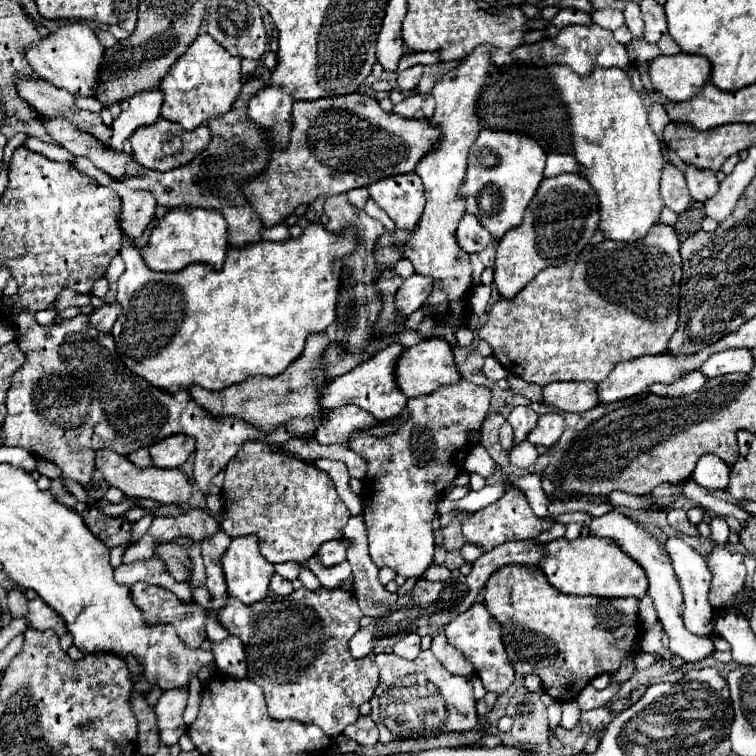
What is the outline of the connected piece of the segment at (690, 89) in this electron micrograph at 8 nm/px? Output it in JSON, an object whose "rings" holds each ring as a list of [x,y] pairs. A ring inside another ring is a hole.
{"rings":[[[676,54],[676,56],[656,56],[650,62],[650,78],[656,92],[672,102],[682,102],[692,98],[708,82],[710,62],[704,56]]]}

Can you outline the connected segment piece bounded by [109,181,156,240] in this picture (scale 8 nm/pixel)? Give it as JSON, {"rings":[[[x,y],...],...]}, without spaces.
{"rings":[[[113,181],[109,185],[115,190],[122,200],[122,216],[120,226],[126,236],[132,236],[132,240],[140,238],[146,226],[154,220],[154,208],[156,200],[150,192],[132,190],[120,181]]]}

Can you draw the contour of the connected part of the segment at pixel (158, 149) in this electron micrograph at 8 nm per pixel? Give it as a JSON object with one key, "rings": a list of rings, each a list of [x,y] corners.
{"rings":[[[158,118],[152,126],[144,126],[138,128],[132,136],[132,158],[150,170],[158,170],[158,172],[168,172],[172,168],[190,164],[202,150],[206,150],[206,146],[210,144],[210,130],[208,126],[198,126],[196,130],[184,130],[180,128],[180,124],[170,122],[166,118]]]}

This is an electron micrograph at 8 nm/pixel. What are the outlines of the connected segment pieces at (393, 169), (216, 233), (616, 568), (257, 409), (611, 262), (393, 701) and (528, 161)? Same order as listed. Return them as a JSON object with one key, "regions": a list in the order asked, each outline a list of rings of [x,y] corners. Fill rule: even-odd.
{"regions":[[[[362,92],[312,102],[296,102],[292,112],[292,124],[292,140],[288,148],[272,148],[272,160],[268,170],[242,188],[250,200],[250,206],[260,214],[264,228],[282,224],[290,214],[294,214],[300,204],[310,204],[318,196],[344,194],[360,186],[370,186],[386,176],[412,172],[416,164],[424,158],[424,154],[428,154],[442,136],[432,120],[402,118],[394,112],[384,112],[376,98]]],[[[172,208],[164,218],[156,220],[142,258],[146,266],[156,272],[180,272],[184,266],[194,262],[208,264],[218,272],[224,264],[228,246],[228,224],[220,210],[196,208],[194,212],[180,212],[180,208]]],[[[558,538],[544,544],[544,548],[546,556],[536,564],[536,568],[540,568],[546,574],[548,582],[562,594],[592,594],[602,598],[642,598],[646,594],[648,580],[644,570],[608,538]]],[[[314,334],[314,336],[310,336],[306,350],[296,360],[296,364],[292,364],[284,374],[280,374],[276,378],[252,376],[244,382],[228,386],[218,392],[210,392],[210,390],[194,386],[194,388],[190,388],[190,394],[212,416],[236,416],[264,432],[270,432],[276,426],[286,424],[294,418],[312,418],[320,412],[320,404],[318,404],[320,390],[326,386],[322,382],[316,382],[316,380],[320,380],[320,354],[326,350],[326,346],[328,346],[326,334]]],[[[656,224],[650,228],[648,236],[640,242],[614,242],[614,240],[604,240],[598,246],[588,246],[584,248],[584,252],[580,252],[580,256],[568,264],[556,266],[556,268],[548,268],[542,270],[528,286],[524,286],[524,290],[514,296],[512,300],[500,300],[496,302],[490,312],[488,312],[488,320],[486,324],[478,330],[478,336],[482,340],[486,340],[492,348],[494,348],[494,356],[496,360],[500,358],[500,364],[504,368],[508,368],[510,374],[520,376],[524,382],[528,384],[538,384],[538,386],[546,386],[550,382],[582,382],[582,380],[590,380],[590,382],[600,382],[604,380],[610,370],[622,362],[622,360],[632,360],[638,356],[646,356],[646,354],[660,354],[666,350],[668,340],[672,338],[672,334],[676,332],[678,326],[678,300],[680,300],[680,268],[682,268],[682,260],[680,260],[680,242],[676,238],[676,232],[672,226],[664,226],[664,224]]],[[[422,650],[416,660],[404,660],[396,654],[378,654],[374,660],[380,666],[380,684],[370,700],[370,716],[378,724],[380,742],[430,738],[476,728],[478,714],[470,678],[450,674],[432,650]]],[[[482,130],[468,156],[464,182],[474,182],[474,188],[464,194],[466,212],[484,218],[484,228],[500,240],[510,228],[520,226],[524,210],[544,178],[544,164],[546,154],[536,140],[504,130]]]]}

